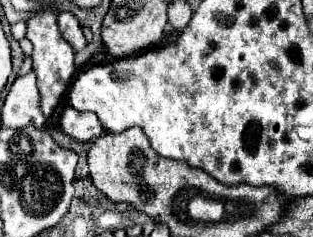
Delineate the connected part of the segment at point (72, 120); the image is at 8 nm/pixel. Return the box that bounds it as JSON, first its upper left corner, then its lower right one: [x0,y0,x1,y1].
[60,107,104,141]

